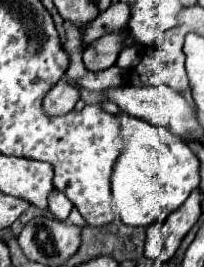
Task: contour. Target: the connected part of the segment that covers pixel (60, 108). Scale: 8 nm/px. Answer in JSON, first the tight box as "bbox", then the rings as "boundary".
{"bbox":[43,80,79,116],"boundary":[[[59,80],[43,98],[43,108],[49,116],[65,116],[75,108],[77,100],[79,100],[79,90],[73,84]]]}

